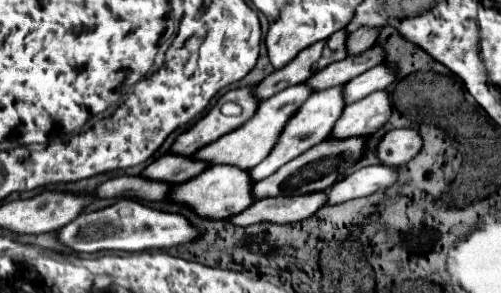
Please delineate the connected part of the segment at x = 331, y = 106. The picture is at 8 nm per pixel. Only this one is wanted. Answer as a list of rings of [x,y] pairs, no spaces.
[[[342,86],[336,88],[328,88],[322,92],[312,92],[310,98],[298,108],[298,112],[288,120],[286,128],[282,130],[282,136],[278,136],[278,144],[274,144],[274,148],[270,150],[270,156],[266,156],[266,160],[262,160],[262,164],[254,166],[250,170],[250,180],[258,182],[268,178],[270,174],[274,174],[280,166],[284,166],[286,162],[294,160],[296,156],[304,154],[306,150],[310,150],[312,146],[316,146],[318,142],[326,140],[326,136],[332,132],[334,122],[340,118],[344,108],[344,98],[342,98]]]

